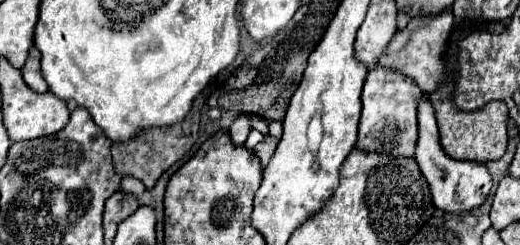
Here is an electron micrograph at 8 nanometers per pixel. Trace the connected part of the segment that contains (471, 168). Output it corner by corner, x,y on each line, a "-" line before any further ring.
422,94
418,98
418,142
416,142
416,162
420,164
420,172
424,174
430,190
434,206
450,212
450,214
462,214
470,212
484,204
484,200
490,194
492,188
492,176
482,162
462,162
446,156
446,152
440,146
440,134
434,118
434,108
428,100
428,94

